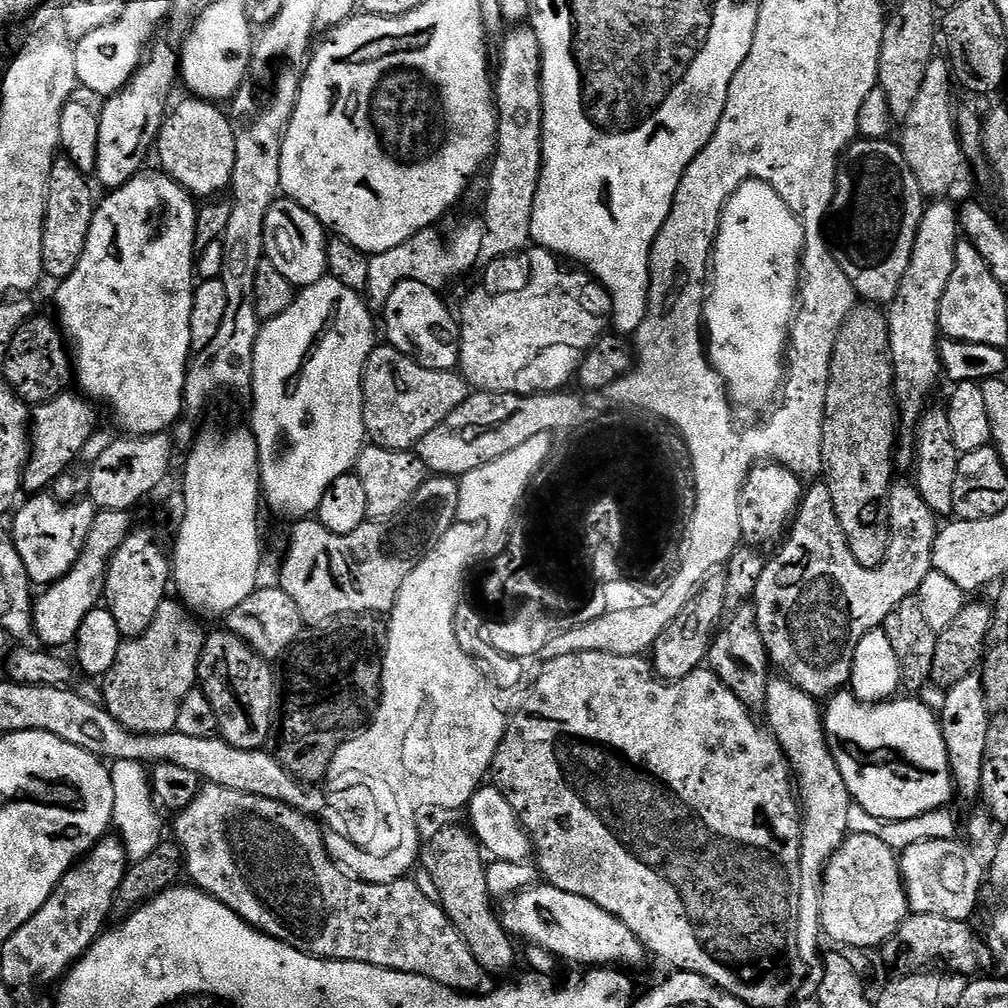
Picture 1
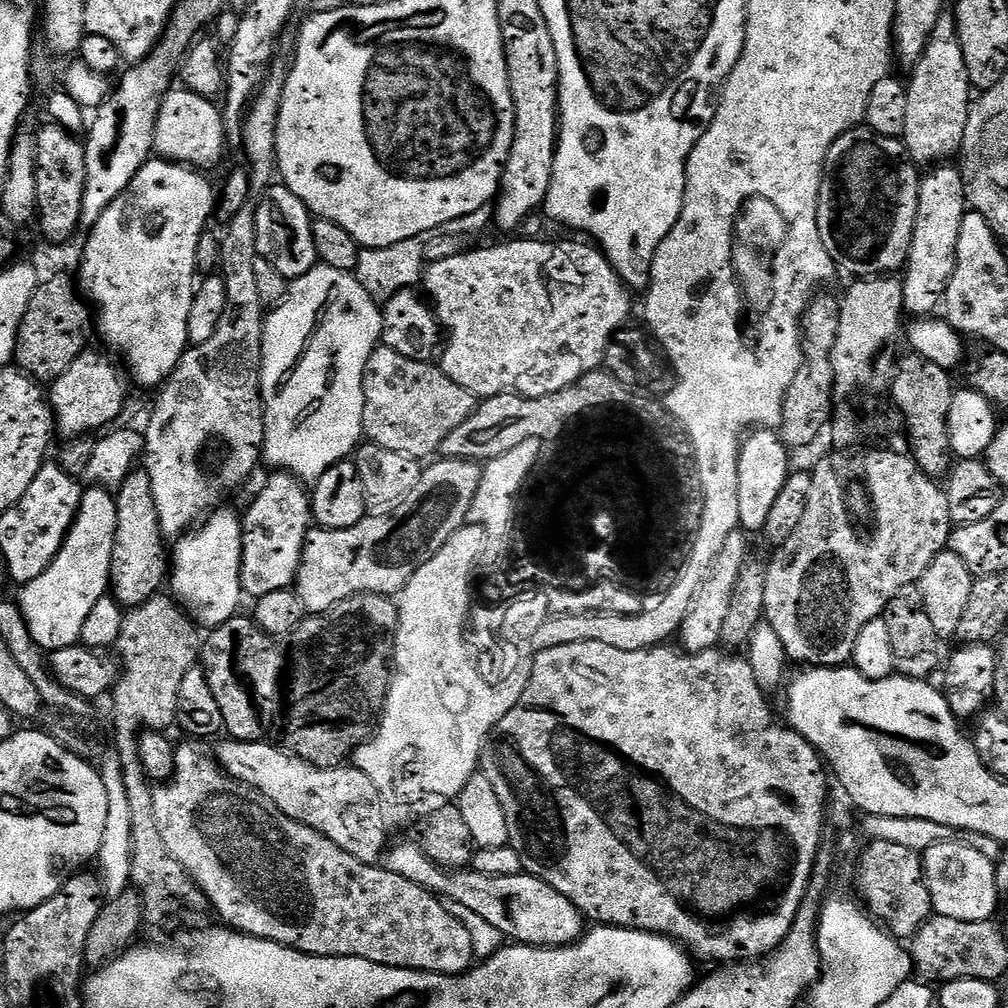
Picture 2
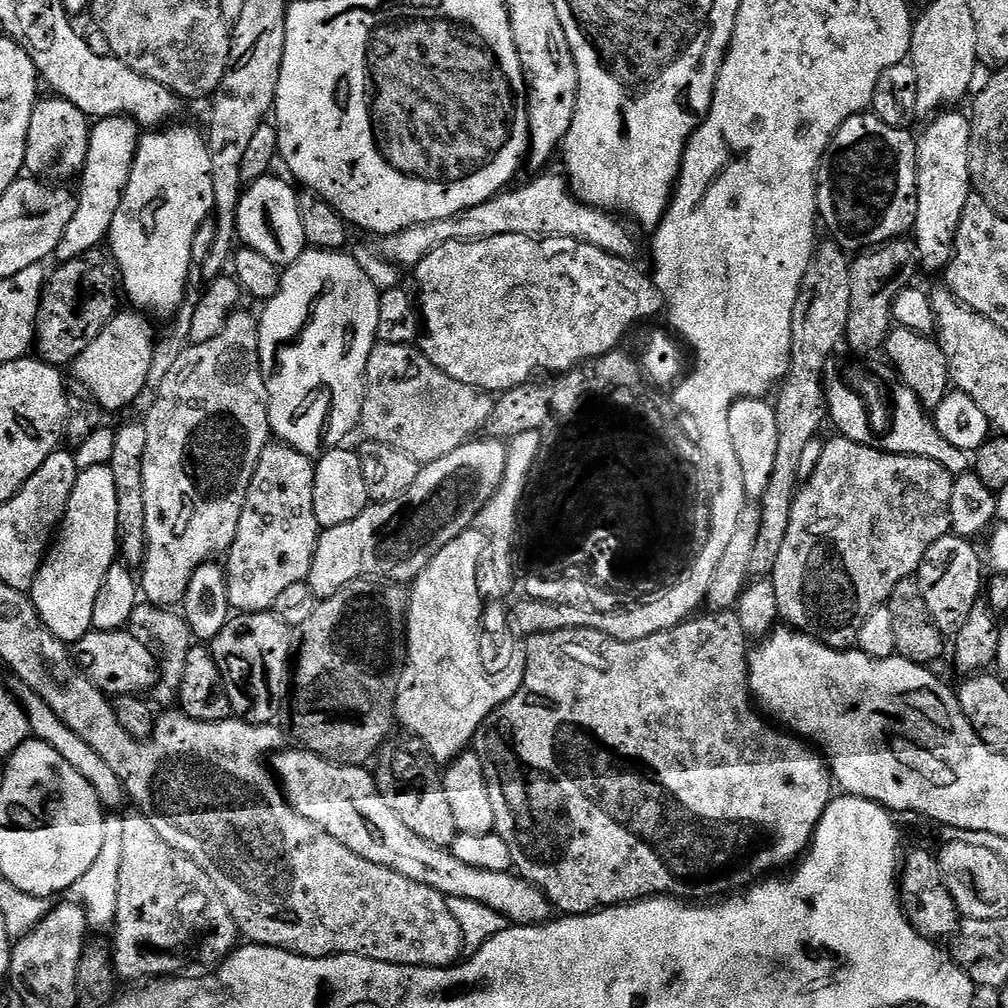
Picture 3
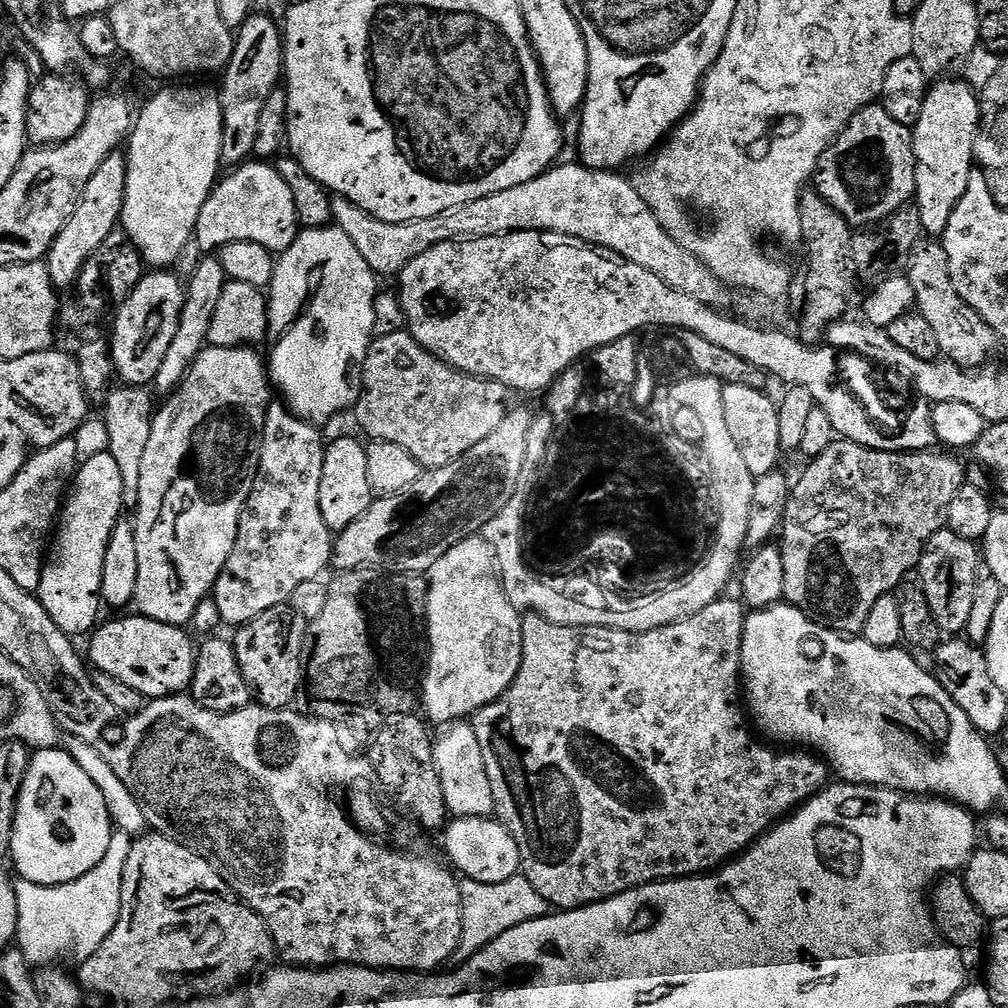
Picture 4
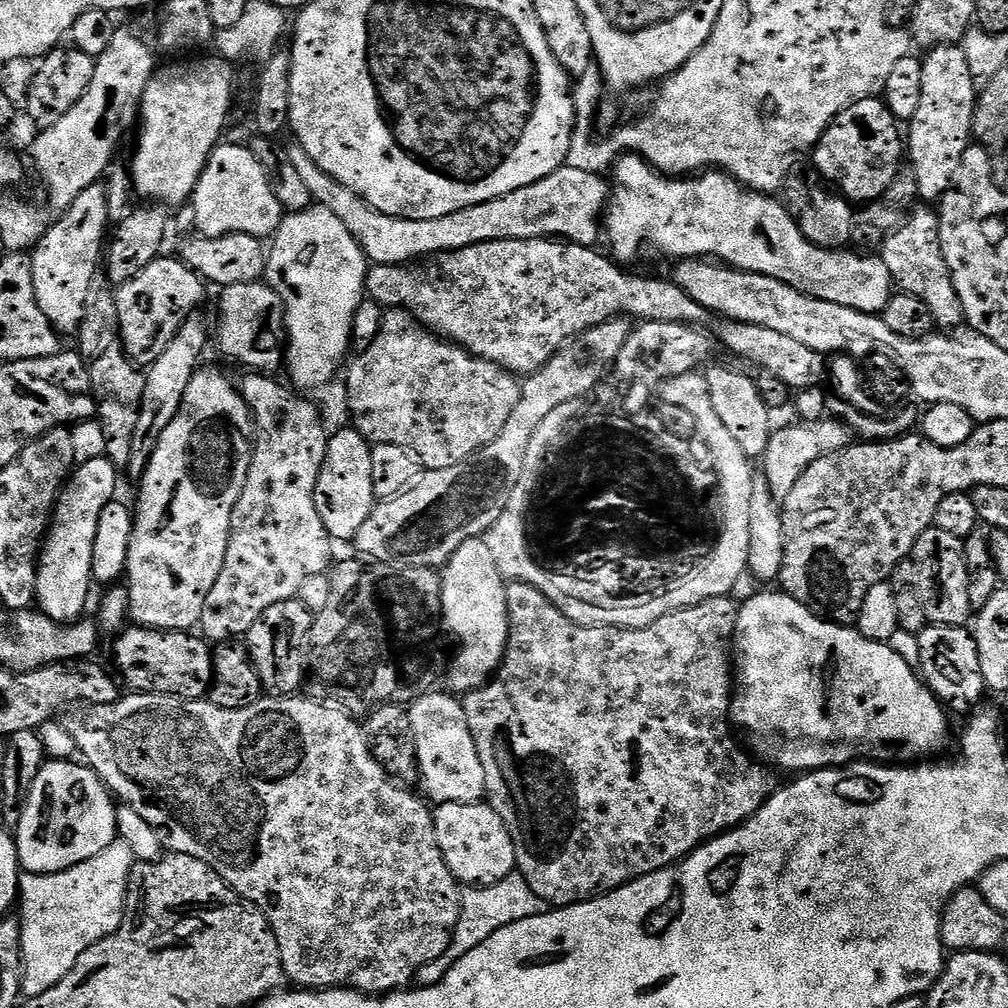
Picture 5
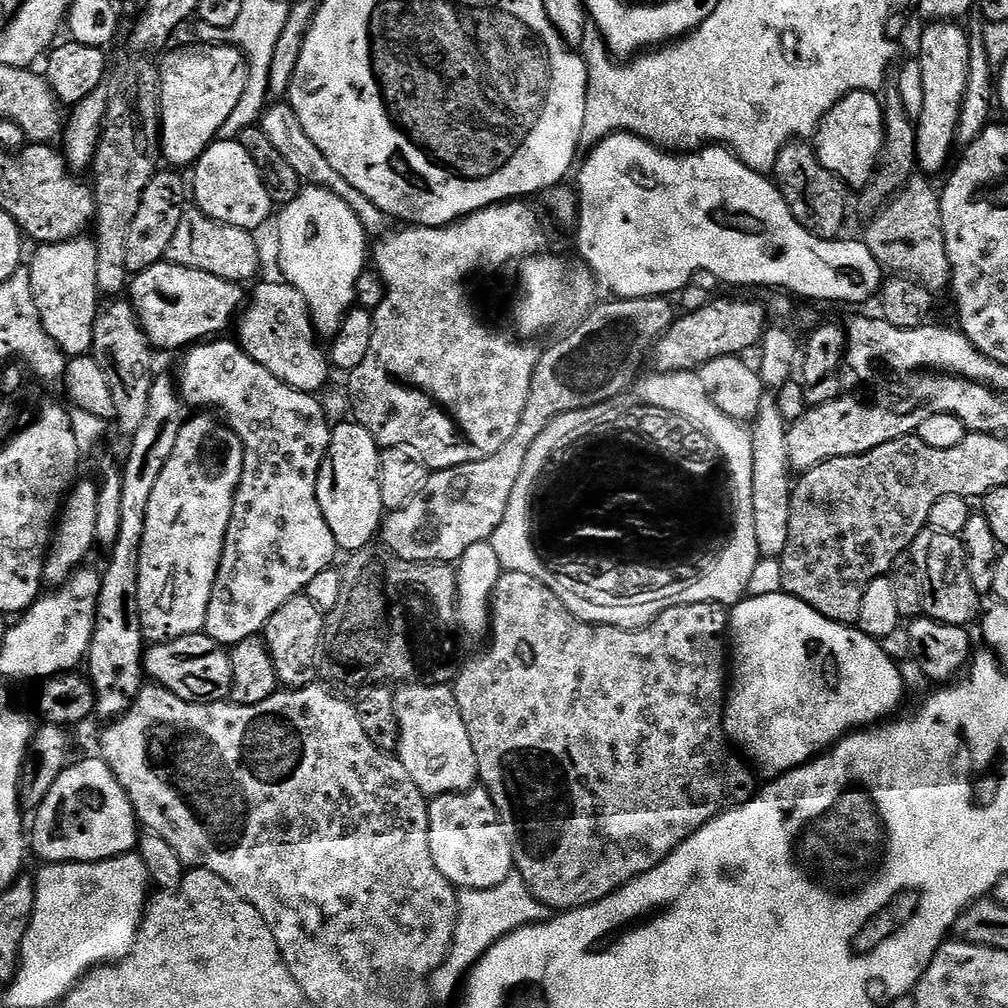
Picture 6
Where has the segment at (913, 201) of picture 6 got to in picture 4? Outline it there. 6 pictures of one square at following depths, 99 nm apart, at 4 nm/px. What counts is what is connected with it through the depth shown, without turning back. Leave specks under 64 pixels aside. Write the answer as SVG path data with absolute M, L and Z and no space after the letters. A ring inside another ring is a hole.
M928 238L916 245L907 261L906 275L910 286L914 286L914 308L919 312L938 337L940 356L952 360L964 368L978 368L989 363L988 360L998 349L998 341L994 330L986 326L986 322L966 302L962 302L962 294L954 290L954 282L950 279L950 266L946 258L943 243Z

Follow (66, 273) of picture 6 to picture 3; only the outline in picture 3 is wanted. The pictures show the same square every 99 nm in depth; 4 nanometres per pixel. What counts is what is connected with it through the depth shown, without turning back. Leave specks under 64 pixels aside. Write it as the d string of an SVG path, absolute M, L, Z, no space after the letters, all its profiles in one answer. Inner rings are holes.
M106 116L97 119L88 133L88 153L84 171L78 177L80 192L76 196L74 218L58 242L55 259L63 262L97 251L107 241L108 231L114 222L114 214L124 197L130 182L132 163L140 149L142 129L130 116Z

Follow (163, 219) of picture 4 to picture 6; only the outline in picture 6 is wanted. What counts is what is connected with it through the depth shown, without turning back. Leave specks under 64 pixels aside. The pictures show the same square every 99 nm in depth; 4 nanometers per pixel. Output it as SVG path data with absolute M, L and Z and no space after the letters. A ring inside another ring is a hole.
M209 42L209 44L188 44L185 48L176 48L173 52L165 51L163 53L164 61L159 61L160 69L160 150L163 159L169 160L169 165L175 166L177 169L184 170L184 167L195 165L200 159L200 155L206 151L212 144L212 141L219 137L222 130L222 122L226 122L226 118L230 118L230 113L234 110L234 106L238 106L238 102L242 99L242 90L246 90L246 78L248 77L248 59L238 49L233 48L231 44L218 44Z

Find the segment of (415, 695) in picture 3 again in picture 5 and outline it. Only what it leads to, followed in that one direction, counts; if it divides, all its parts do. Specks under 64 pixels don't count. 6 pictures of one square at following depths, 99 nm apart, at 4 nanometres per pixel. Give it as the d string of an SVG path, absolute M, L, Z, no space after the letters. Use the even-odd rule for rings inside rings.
M483 538L467 540L458 546L458 550L448 559L442 569L442 624L454 639L460 643L460 649L452 660L452 669L447 669L446 684L453 693L467 694L481 688L496 675L504 660L504 651L508 648L508 590L505 578L499 573L498 565L490 554Z

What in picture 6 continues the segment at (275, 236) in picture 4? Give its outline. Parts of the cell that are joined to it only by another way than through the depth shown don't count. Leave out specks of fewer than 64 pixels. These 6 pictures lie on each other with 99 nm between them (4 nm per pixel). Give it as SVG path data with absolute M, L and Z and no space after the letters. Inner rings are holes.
M219 138L213 140L211 146L196 161L194 171L196 173L193 174L192 180L190 176L190 192L191 195L192 192L196 195L195 207L207 214L211 220L239 228L257 230L256 228L262 227L267 222L268 215L272 211L274 212L274 205L264 185L262 174L254 162L254 158L250 158L246 146L242 146L239 140L221 140Z

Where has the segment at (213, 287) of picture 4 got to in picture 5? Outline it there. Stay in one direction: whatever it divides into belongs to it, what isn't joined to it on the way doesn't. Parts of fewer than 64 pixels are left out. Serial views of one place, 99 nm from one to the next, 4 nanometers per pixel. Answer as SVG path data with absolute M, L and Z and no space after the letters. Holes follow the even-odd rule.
M200 314L189 316L188 321L181 326L178 334L174 334L174 342L162 350L162 354L154 363L147 365L144 377L144 393L138 414L138 426L132 434L131 460L126 469L127 475L133 476L133 481L138 482L143 478L150 458L162 438L166 428L174 422L174 416L186 398L186 390L194 378L196 369L201 367L204 351L210 344L210 324L200 317Z

